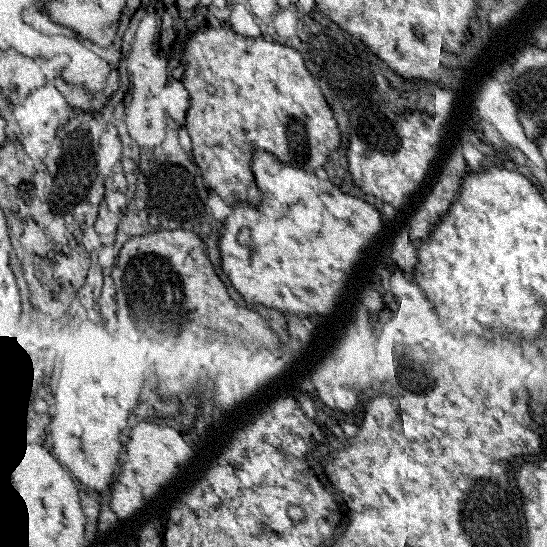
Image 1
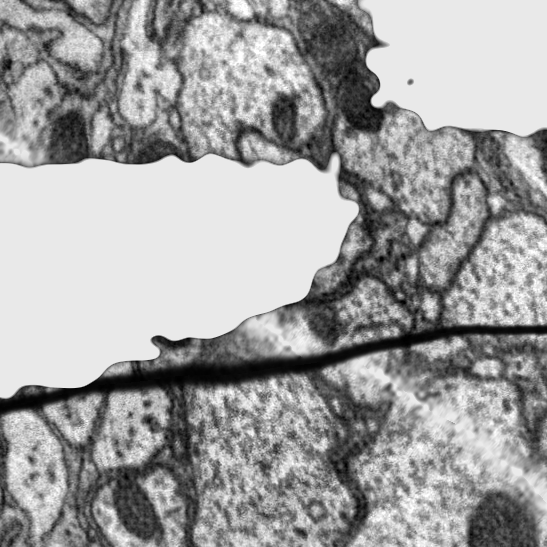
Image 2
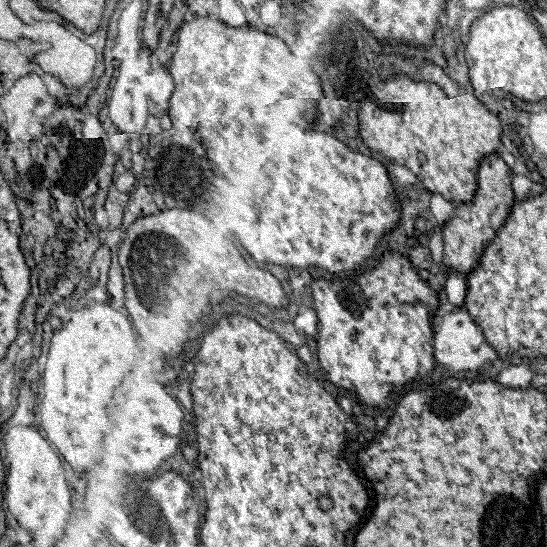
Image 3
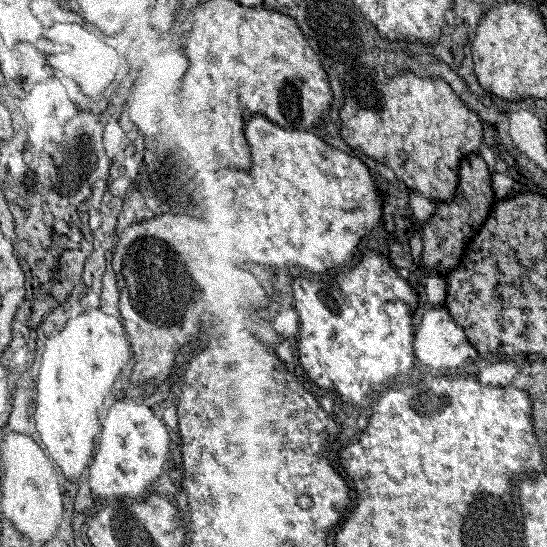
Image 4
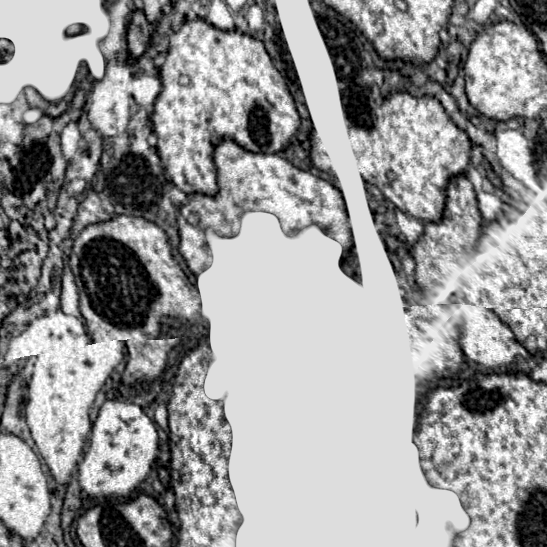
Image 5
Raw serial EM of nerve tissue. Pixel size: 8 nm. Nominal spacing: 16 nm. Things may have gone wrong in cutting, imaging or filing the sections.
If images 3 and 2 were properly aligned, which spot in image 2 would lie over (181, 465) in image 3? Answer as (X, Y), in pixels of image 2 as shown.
(171, 461)

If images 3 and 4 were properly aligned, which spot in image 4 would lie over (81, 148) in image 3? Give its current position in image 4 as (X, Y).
(75, 153)

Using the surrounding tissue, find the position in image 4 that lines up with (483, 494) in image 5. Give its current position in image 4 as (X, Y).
(430, 497)

